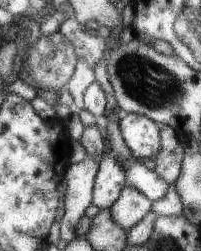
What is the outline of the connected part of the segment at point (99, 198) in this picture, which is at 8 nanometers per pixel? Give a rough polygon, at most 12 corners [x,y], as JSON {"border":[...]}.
{"border":[[112,155],[101,159],[91,203],[110,208],[125,187],[122,167]]}

